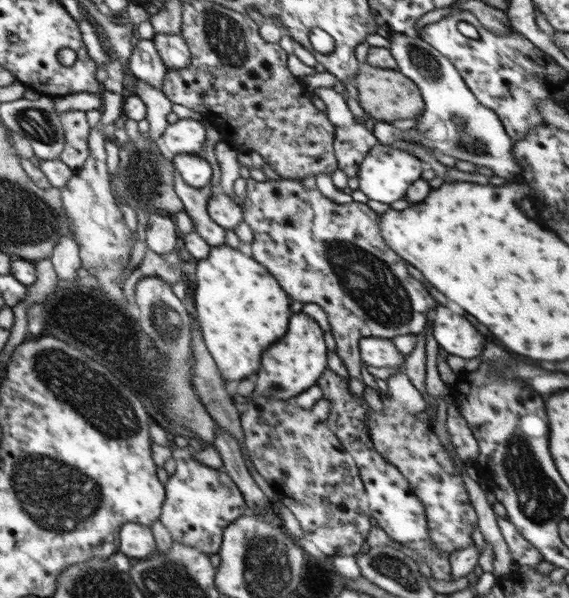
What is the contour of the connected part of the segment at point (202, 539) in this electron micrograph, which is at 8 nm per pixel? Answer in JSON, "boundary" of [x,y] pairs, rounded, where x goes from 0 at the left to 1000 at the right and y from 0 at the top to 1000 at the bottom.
{"boundary":[[[334,732],[325,749],[304,746],[309,786],[290,808],[292,828],[279,870],[304,905],[334,911],[371,930],[387,921],[394,883],[431,860],[434,844],[425,823],[394,786],[366,781],[343,766],[343,758],[355,754],[362,744],[351,734]]]}

